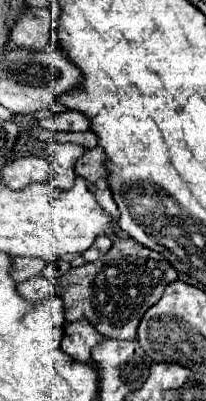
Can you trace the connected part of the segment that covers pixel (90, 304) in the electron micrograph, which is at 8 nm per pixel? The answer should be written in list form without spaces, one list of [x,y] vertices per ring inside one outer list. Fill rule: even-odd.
[[[121,239],[111,245],[105,257],[69,269],[53,285],[53,295],[63,299],[67,323],[87,319],[107,339],[135,341],[143,313],[161,299],[165,287],[175,279],[177,271],[163,255],[133,239]]]

